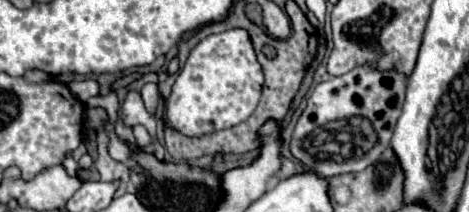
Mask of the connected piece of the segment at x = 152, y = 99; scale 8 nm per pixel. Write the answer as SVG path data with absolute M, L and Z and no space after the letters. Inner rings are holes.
M147 82L143 88L141 88L141 96L143 96L143 102L145 102L145 108L151 112L151 114L157 114L163 98L161 98L161 92L159 92L159 86L155 82Z

